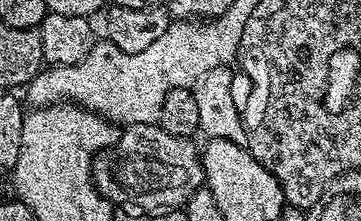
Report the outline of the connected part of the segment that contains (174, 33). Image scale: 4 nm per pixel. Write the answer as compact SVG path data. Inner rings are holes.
M219 17L209 19L211 29L215 29L215 37L199 37L199 29L207 29L207 19L182 20L170 22L161 39L145 47L145 51L126 53L112 41L99 39L81 63L44 68L26 86L25 92L32 101L31 105L42 107L76 103L123 127L158 122L159 108L161 103L165 103L169 90L194 86L207 70L198 66L199 41L203 41L203 45L211 45L211 41L215 41L215 45L219 45L215 53L223 51L223 41L227 41L228 48L231 47L231 33L223 33L223 29L231 29L231 25L219 25Z

